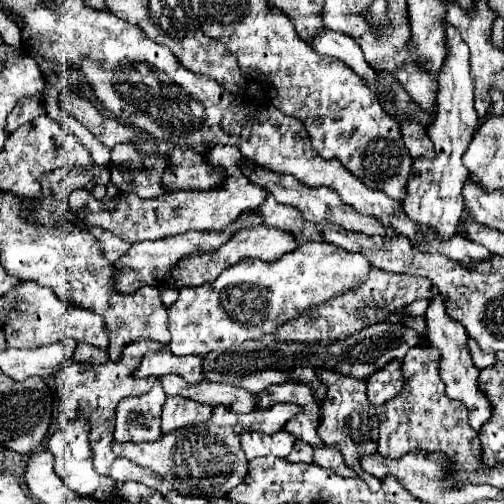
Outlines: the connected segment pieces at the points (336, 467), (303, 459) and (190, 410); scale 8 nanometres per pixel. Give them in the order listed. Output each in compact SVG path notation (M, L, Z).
M314 448L314 464L322 468L330 468L340 476L356 476L356 472L344 464L342 456L338 456L334 448Z
M296 440L294 450L290 452L290 456L286 460L288 462L298 462L298 464L310 464L312 462L312 448L306 442Z
M170 396L162 408L162 432L174 432L188 424L206 422L212 416L212 408L206 404L198 404L194 400L186 400L182 396Z

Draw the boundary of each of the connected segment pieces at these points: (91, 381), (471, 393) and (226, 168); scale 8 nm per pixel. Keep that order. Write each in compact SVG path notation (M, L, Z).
M136 340L136 342L130 342L124 348L124 354L118 362L108 360L106 364L100 364L100 366L94 366L94 364L86 366L86 364L80 364L80 362L66 364L64 368L60 368L60 372L56 373L55 384L59 401L58 428L62 428L66 422L70 422L74 418L88 418L90 420L90 426L92 426L90 444L92 444L92 452L94 452L94 468L96 468L98 474L114 478L116 484L138 482L138 484L146 484L146 486L152 486L152 488L160 490L164 496L172 496L170 492L174 492L174 488L160 474L154 474L152 470L148 470L144 466L132 464L126 458L118 458L112 452L114 410L116 410L116 406L122 398L146 394L154 386L154 382L156 382L154 376L136 378L134 372L138 370L140 360L144 358L144 354L148 350L164 350L164 348L166 348L164 344L154 342L154 340Z
M436 296L436 298L430 300L430 306L428 306L424 318L426 318L426 324L428 324L428 342L430 342L430 346L442 352L442 358L440 358L440 378L442 378L444 384L446 384L446 394L448 394L450 398L460 400L460 402L466 404L468 416L470 416L470 426L472 426L476 432L480 432L478 428L482 428L482 424L490 420L492 404L490 404L490 400L486 398L484 390L478 386L480 370L474 366L474 362L472 362L472 358L470 358L466 330L462 328L462 324L458 324L456 320L452 320L452 318L446 314L446 306L444 306L442 296Z
M214 146L208 154L210 164L216 164L216 168L222 168L224 180L218 188L212 190L178 190L170 196L144 200L136 194L116 194L114 198L106 196L102 200L96 200L92 192L86 188L74 190L70 196L70 208L72 212L86 224L86 226L98 226L102 230L112 232L118 238L124 238L128 242L142 242L142 240L158 240L172 234L182 234L188 230L220 230L226 228L226 224L232 224L234 218L244 212L246 208L258 208L266 198L268 190L254 184L246 172L244 166L256 166L254 162L246 160L238 148L230 146Z

